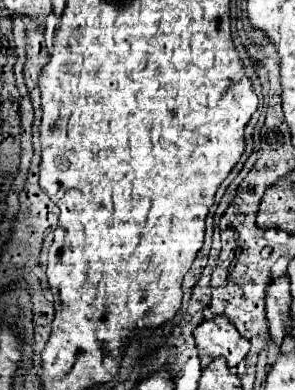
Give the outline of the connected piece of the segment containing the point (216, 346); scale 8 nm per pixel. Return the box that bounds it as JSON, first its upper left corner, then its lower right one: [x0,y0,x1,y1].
[193,316,249,368]

